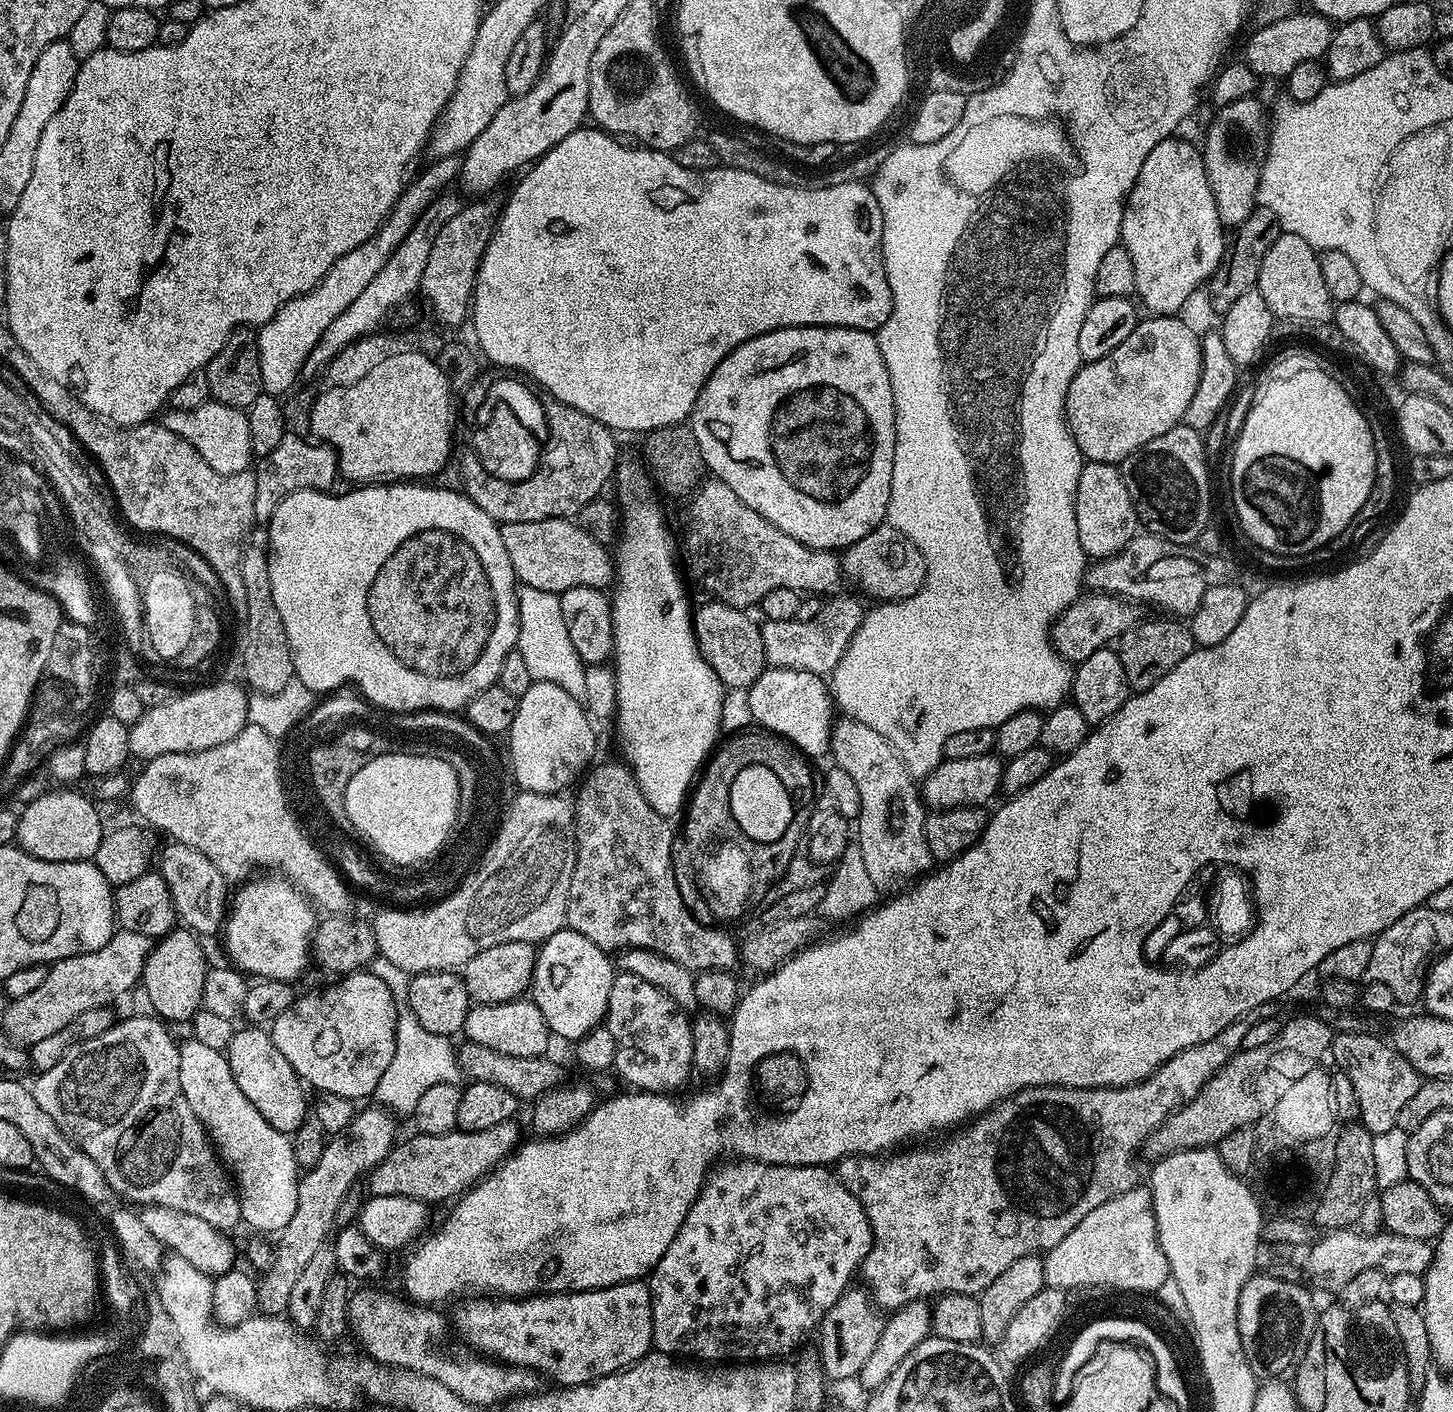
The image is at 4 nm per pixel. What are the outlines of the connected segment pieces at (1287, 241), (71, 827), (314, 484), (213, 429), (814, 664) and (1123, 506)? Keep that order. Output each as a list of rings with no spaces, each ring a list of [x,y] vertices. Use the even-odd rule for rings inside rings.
[[[1281,231],[1274,246],[1266,250],[1255,291],[1266,298],[1266,306],[1270,306],[1273,317],[1281,320],[1294,319],[1298,323],[1322,324],[1333,319],[1334,301],[1330,290],[1326,290],[1326,282],[1322,282],[1322,266],[1317,249],[1312,248],[1306,238],[1298,238],[1298,234]]]
[[[56,786],[53,792],[41,791],[38,798],[34,798],[29,804],[23,805],[18,812],[20,821],[18,822],[15,843],[34,858],[42,858],[46,862],[91,861],[102,842],[106,825],[100,821],[100,812],[95,808],[97,805],[87,795],[84,797],[82,793],[75,792],[76,790],[72,786]]]
[[[285,434],[282,442],[278,442],[278,450],[263,457],[255,465],[254,514],[257,521],[271,520],[274,510],[278,510],[278,506],[290,494],[306,490],[327,493],[329,490],[335,489],[332,487],[335,486],[336,480],[338,481],[336,451],[323,442],[308,440],[303,440],[300,436]]]
[[[209,399],[208,403],[198,406],[193,412],[168,410],[163,416],[164,427],[174,430],[176,436],[190,442],[190,446],[194,446],[194,450],[202,454],[202,462],[207,462],[211,468],[218,470],[218,474],[229,476],[249,471],[254,457],[250,446],[250,422],[245,409],[219,404],[218,401]]]
[[[833,595],[827,601],[829,604],[825,606],[824,613],[817,620],[764,620],[760,633],[765,661],[774,668],[806,670],[823,677],[831,674],[838,666],[838,662],[847,654],[854,634],[862,626],[866,615],[866,608],[863,608],[854,597],[844,595]]]
[[[1106,462],[1085,463],[1082,474],[1078,474],[1076,517],[1078,518],[1078,542],[1082,542],[1085,557],[1093,561],[1104,560],[1108,556],[1118,554],[1136,537],[1138,534],[1136,507],[1130,498],[1130,490],[1126,490],[1123,471],[1117,465]]]

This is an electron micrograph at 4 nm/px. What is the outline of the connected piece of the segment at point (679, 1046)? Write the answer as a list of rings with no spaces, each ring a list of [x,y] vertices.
[[[638,974],[613,975],[606,1027],[614,1038],[614,1072],[633,1089],[672,1094],[687,1082],[688,1075],[693,1075],[689,1013]]]

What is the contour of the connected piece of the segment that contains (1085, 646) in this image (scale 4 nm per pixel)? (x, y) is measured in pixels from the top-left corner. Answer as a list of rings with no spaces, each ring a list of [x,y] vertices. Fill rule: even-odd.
[[[1092,592],[1081,595],[1080,599],[1067,608],[1050,626],[1052,645],[1057,654],[1073,665],[1081,664],[1094,650],[1119,641],[1120,636],[1141,619],[1141,609],[1133,601],[1108,592]]]

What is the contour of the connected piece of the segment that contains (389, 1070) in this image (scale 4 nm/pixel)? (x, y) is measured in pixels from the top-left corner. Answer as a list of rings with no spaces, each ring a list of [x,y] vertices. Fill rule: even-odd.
[[[401,1007],[396,1013],[394,1058],[390,1058],[390,1066],[386,1066],[382,1078],[378,1078],[375,1099],[380,1099],[377,1101],[393,1113],[401,1117],[402,1115],[411,1117],[418,1106],[418,1098],[422,1098],[422,1094],[426,1094],[430,1086],[456,1084],[461,1079],[458,1052],[454,1044],[452,1048],[452,1043],[449,1037],[439,1036],[426,1030],[426,1026],[418,1022],[411,1007]]]

